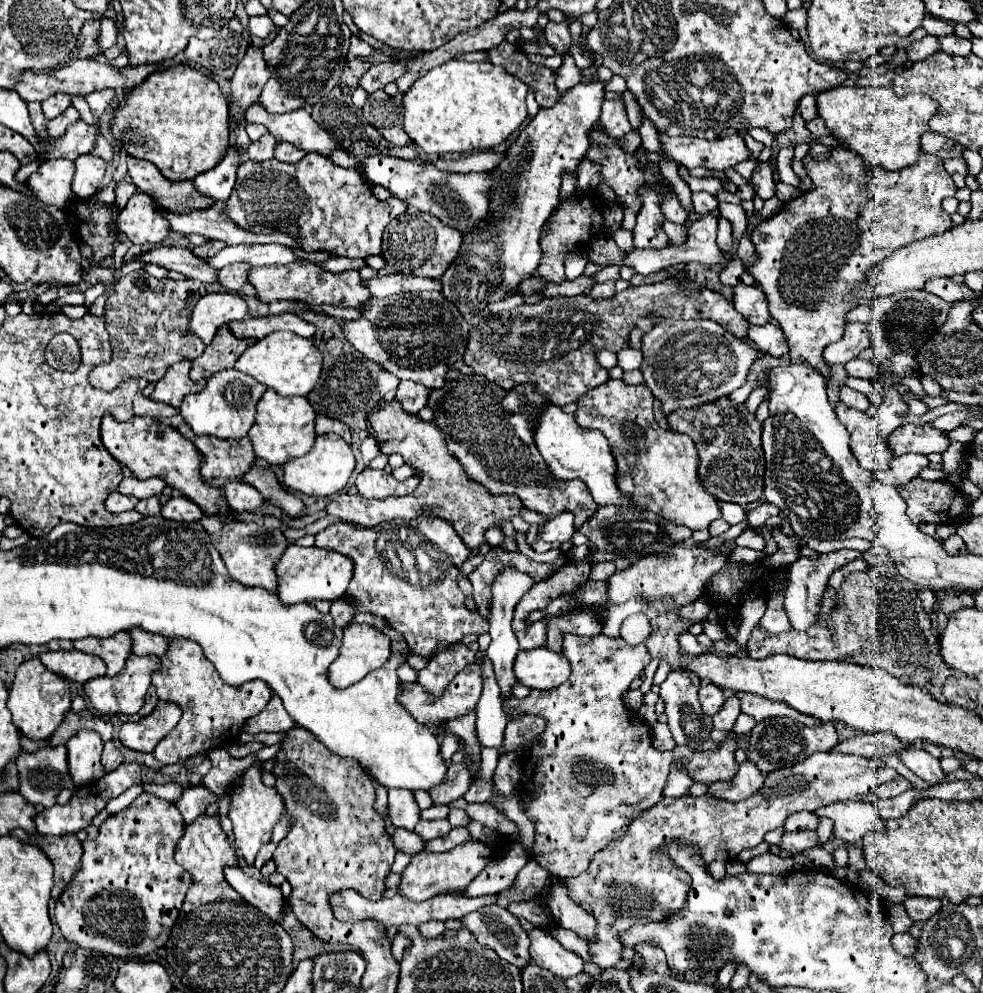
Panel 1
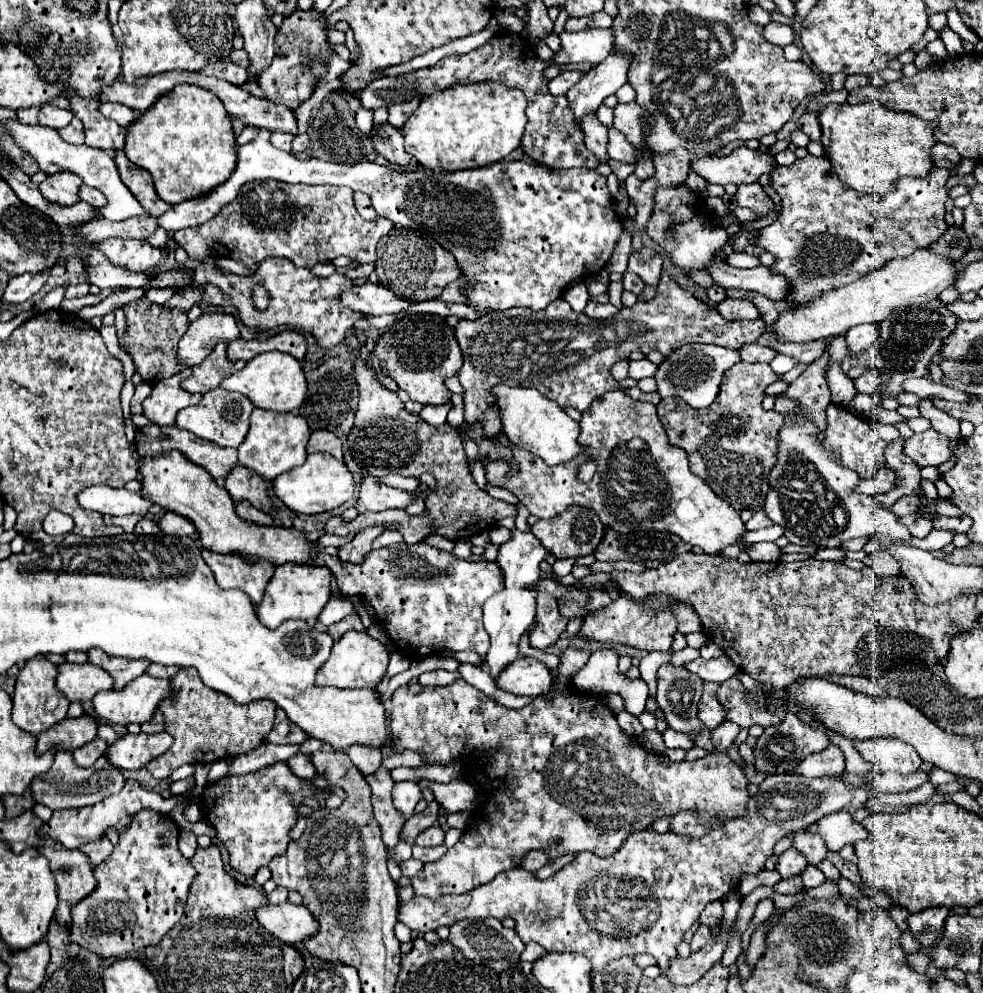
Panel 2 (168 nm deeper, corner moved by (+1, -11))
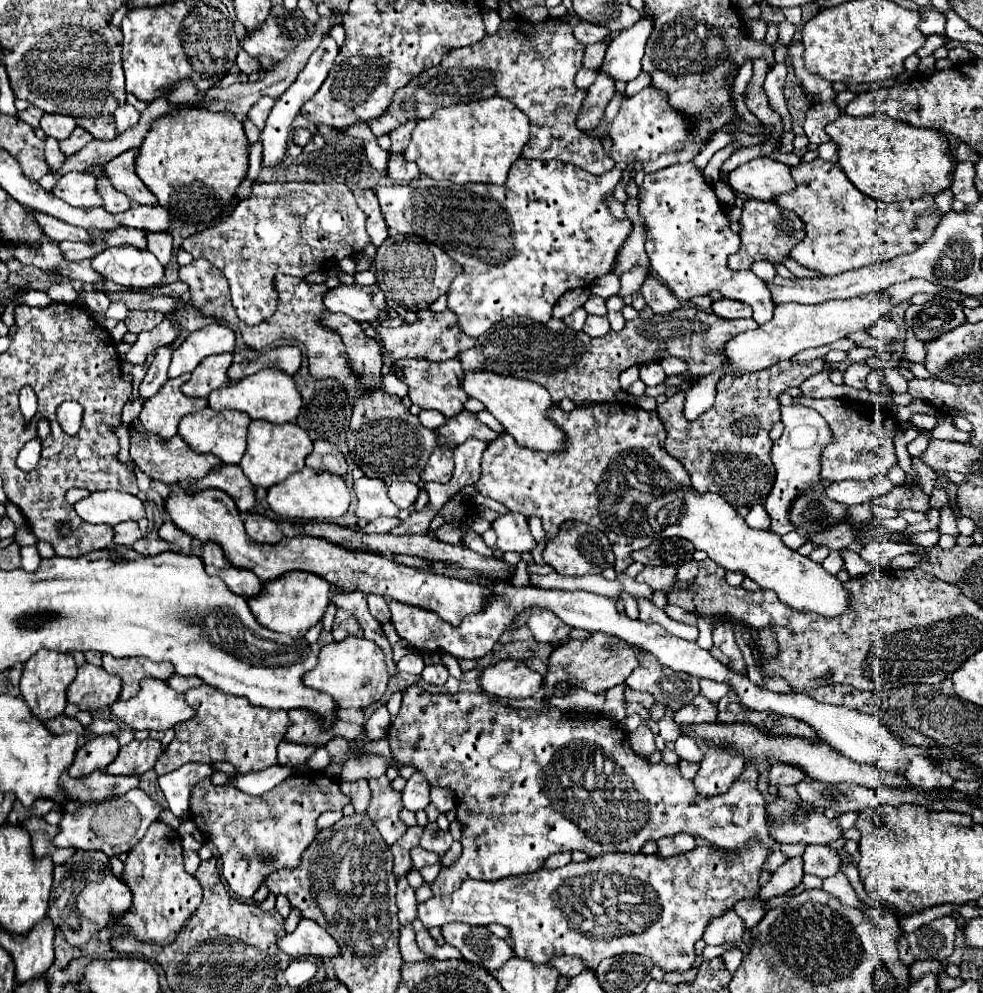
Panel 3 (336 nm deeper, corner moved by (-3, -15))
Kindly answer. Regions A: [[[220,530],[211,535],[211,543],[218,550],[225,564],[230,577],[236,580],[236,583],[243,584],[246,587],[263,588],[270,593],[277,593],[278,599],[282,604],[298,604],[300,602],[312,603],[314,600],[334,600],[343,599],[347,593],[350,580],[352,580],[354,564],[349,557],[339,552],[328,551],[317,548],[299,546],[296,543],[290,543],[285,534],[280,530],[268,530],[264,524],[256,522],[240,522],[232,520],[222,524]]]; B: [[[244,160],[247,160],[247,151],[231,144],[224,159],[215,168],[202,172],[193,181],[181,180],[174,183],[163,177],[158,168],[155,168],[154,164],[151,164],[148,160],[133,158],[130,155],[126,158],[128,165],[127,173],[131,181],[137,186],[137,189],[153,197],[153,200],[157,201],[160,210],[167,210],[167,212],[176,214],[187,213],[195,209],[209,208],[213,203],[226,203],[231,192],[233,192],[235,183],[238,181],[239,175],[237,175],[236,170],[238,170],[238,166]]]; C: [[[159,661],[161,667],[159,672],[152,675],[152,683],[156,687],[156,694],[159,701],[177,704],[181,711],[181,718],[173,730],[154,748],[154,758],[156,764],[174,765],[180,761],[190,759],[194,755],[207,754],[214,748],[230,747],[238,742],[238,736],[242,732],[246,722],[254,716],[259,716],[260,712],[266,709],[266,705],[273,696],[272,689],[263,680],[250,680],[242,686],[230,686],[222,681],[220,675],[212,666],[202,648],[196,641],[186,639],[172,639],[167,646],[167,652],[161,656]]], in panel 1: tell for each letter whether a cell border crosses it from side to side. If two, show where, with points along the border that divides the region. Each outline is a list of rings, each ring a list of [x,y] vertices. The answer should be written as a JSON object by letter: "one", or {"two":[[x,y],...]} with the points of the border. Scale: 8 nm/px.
{"A":{"two":[[289,545],[275,563],[274,572],[277,577],[277,592]]},"B":{"two":[[193,181],[193,187],[201,195],[209,197],[213,202]]},"C":"one"}

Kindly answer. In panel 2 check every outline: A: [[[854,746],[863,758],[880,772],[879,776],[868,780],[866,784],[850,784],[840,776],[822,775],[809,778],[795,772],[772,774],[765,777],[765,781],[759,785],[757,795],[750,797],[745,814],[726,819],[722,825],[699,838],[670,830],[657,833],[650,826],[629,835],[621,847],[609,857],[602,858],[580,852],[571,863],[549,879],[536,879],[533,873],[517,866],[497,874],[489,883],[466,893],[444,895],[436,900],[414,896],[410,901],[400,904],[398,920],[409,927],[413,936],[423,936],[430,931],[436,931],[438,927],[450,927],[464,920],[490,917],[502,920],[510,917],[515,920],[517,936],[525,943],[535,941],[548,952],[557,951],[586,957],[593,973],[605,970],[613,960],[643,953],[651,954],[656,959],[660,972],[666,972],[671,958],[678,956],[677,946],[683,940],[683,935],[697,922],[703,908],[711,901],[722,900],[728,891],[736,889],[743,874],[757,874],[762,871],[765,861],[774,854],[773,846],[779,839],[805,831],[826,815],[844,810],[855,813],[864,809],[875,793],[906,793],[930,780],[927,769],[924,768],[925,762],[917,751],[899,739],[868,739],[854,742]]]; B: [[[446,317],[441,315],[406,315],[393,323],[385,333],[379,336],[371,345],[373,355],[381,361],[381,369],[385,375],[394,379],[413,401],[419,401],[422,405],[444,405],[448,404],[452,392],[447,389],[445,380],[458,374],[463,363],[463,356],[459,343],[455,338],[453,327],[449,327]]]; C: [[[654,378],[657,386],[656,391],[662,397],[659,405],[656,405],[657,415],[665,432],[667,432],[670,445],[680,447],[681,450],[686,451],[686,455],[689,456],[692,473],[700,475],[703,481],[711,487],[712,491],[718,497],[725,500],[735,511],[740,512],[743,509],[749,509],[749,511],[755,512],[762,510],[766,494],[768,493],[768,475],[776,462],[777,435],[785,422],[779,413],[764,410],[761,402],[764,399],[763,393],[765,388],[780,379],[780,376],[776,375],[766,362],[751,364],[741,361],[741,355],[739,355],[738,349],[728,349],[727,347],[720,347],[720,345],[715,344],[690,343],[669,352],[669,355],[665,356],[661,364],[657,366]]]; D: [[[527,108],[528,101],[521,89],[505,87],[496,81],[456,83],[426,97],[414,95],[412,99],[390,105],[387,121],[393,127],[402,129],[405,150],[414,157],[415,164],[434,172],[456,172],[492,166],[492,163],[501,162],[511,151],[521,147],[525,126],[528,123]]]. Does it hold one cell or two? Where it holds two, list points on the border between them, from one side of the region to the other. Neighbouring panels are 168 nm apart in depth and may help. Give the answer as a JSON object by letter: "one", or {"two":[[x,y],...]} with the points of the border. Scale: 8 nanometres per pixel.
{"A":{"two":[[924,768],[919,769],[913,774],[900,774],[894,771],[880,773]]},"B":"one","C":{"two":[[740,362],[727,371],[719,393],[707,406],[694,409],[679,397],[662,398]]},"D":{"two":[[422,98],[416,109],[406,119],[402,128]]}}

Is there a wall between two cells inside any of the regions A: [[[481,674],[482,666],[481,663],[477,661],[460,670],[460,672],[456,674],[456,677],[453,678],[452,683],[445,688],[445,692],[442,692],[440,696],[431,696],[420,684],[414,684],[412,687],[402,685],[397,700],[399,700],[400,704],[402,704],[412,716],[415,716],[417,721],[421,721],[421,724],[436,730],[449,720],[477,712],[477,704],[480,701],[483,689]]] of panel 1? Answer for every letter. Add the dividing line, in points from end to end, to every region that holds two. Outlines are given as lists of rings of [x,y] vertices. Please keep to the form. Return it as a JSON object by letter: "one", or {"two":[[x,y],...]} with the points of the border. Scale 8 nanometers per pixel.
{"A":"one"}

